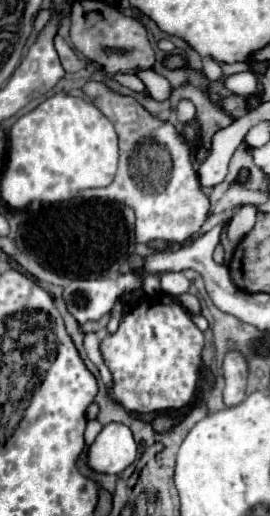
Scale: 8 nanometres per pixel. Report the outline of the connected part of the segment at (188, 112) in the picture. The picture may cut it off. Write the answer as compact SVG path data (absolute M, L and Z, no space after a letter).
M182 100L180 102L180 106L178 106L178 110L176 110L176 114L178 114L178 122L182 122L182 124L188 124L192 118L194 118L194 106L192 106L192 102L188 102L188 100Z

